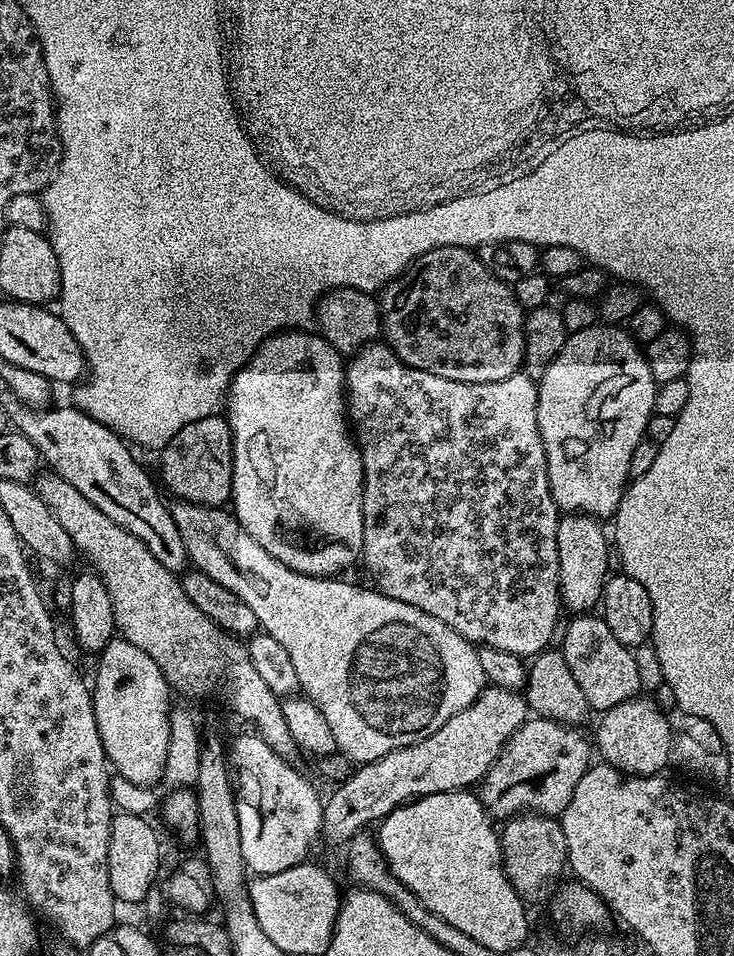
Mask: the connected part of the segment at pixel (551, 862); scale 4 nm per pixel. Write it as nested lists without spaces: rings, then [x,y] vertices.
[[[517,814],[511,817],[503,828],[499,833],[500,858],[509,882],[521,898],[542,895],[547,890],[548,883],[568,868],[566,834],[559,819],[535,814]]]

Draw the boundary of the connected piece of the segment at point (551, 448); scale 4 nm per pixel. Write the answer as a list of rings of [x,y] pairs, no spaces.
[[[598,322],[593,328],[578,330],[569,335],[558,358],[554,358],[554,362],[550,362],[550,366],[546,366],[546,370],[538,378],[538,430],[542,434],[542,442],[546,450],[550,494],[561,513],[594,516],[601,522],[611,521],[615,517],[618,506],[624,497],[624,489],[630,483],[628,471],[630,470],[630,458],[634,454],[634,446],[638,446],[640,441],[645,439],[648,423],[656,411],[654,398],[657,387],[656,379],[654,374],[650,374],[650,366],[646,362],[641,345],[637,344],[632,333],[623,327]]]

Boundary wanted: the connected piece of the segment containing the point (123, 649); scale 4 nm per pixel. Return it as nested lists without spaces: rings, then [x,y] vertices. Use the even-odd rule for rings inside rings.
[[[123,638],[112,639],[97,660],[91,694],[104,755],[121,779],[140,787],[154,786],[163,779],[169,754],[169,682],[144,650]]]

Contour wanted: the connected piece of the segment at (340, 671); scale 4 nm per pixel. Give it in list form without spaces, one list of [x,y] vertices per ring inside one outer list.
[[[176,502],[176,505],[174,503],[171,505],[170,511],[174,518],[174,526],[178,526],[178,534],[182,534],[182,542],[188,551],[189,561],[199,571],[205,572],[210,578],[214,578],[214,582],[218,582],[218,586],[226,586],[226,590],[238,594],[238,598],[242,598],[242,602],[246,602],[246,606],[250,606],[250,610],[254,610],[260,628],[271,635],[275,641],[280,642],[283,649],[290,654],[295,673],[298,674],[299,691],[307,699],[313,700],[318,706],[318,710],[322,710],[322,715],[326,717],[330,731],[334,734],[337,749],[347,756],[349,761],[355,762],[357,765],[369,764],[371,760],[382,758],[402,746],[410,746],[414,742],[422,742],[422,738],[430,738],[430,734],[434,734],[434,730],[446,726],[446,722],[450,722],[450,718],[454,718],[454,714],[466,710],[466,706],[473,704],[484,691],[486,681],[477,645],[470,643],[466,638],[462,638],[462,634],[450,630],[450,626],[446,626],[446,622],[438,622],[438,618],[434,618],[406,602],[398,602],[371,587],[369,587],[370,589],[355,588],[354,585],[347,584],[344,578],[307,576],[282,566],[282,562],[278,562],[278,558],[266,554],[266,550],[262,550],[262,546],[258,546],[258,542],[254,542],[254,538],[250,538],[250,534],[246,534],[243,526],[236,521],[235,515],[223,507],[204,508],[201,504]]]

